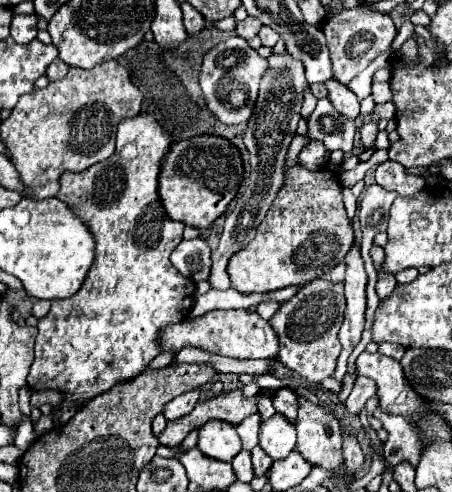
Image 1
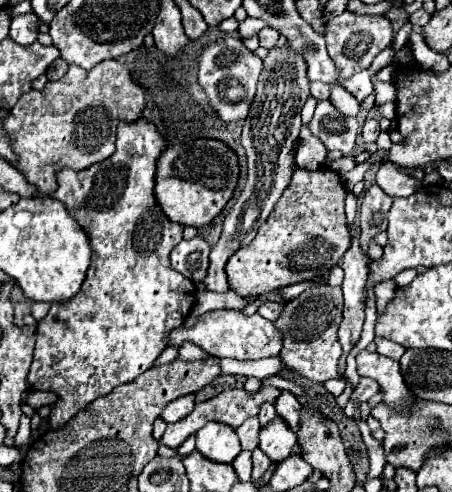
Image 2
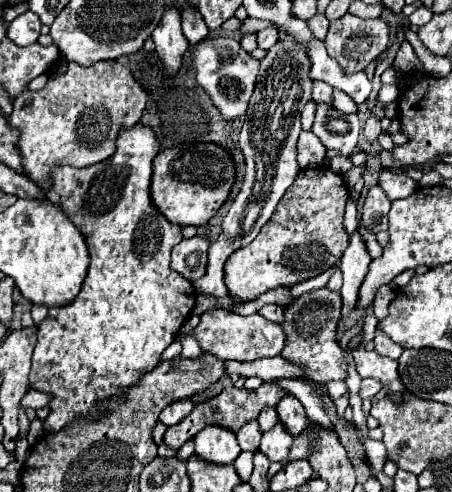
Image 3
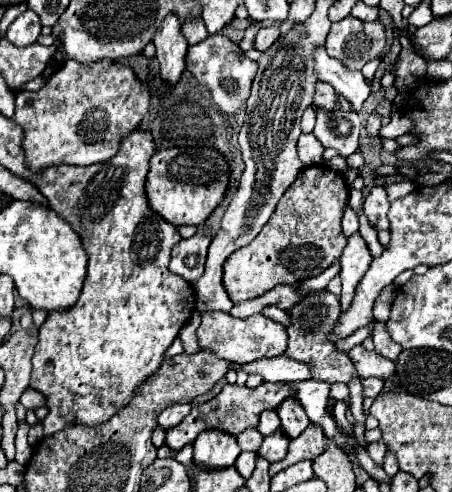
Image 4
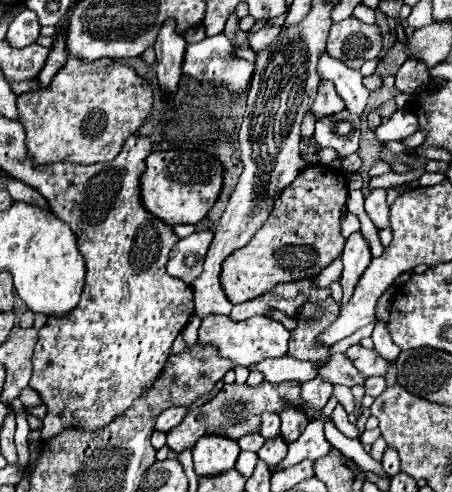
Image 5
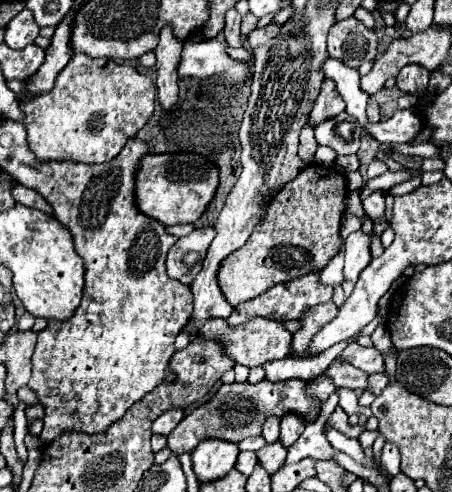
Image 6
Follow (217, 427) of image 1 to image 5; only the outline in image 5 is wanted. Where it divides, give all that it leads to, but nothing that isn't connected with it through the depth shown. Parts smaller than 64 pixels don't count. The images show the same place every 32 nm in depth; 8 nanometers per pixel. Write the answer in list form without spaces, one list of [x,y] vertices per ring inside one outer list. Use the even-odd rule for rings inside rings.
[[[204,434],[192,448],[192,454],[196,474],[214,476],[234,468],[234,462],[240,454],[240,446],[232,442],[232,438],[220,434]]]

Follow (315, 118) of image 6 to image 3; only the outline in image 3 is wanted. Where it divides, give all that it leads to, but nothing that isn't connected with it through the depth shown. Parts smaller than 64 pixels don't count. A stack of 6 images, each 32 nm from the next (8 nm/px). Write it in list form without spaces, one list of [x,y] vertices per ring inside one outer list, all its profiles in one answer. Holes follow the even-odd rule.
[[[314,82],[312,98],[314,98],[314,102],[328,102],[328,104],[332,104],[332,86],[324,84],[324,82]]]

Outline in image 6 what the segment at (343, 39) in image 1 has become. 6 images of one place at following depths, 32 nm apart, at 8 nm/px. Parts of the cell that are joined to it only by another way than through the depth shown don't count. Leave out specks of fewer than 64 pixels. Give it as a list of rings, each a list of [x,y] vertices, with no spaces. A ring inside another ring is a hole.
[[[354,18],[336,22],[328,34],[328,54],[350,68],[358,68],[362,62],[374,60],[378,54],[376,28],[366,28]]]

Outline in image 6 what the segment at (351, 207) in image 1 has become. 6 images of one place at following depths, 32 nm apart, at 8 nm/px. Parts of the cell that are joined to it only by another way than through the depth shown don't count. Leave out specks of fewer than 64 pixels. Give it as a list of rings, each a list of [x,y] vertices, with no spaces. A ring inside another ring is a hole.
[[[344,214],[342,230],[340,230],[342,238],[348,238],[348,234],[352,234],[354,230],[360,230],[360,226],[362,226],[362,222],[360,222],[358,216],[354,216],[354,214]]]

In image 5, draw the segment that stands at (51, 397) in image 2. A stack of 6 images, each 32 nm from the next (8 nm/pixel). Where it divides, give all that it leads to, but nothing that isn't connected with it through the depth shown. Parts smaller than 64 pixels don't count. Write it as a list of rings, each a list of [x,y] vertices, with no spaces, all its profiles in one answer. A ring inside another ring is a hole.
[[[24,388],[24,392],[20,394],[20,402],[24,404],[24,408],[30,410],[30,408],[42,404],[42,396],[36,390],[32,390],[32,388]]]

